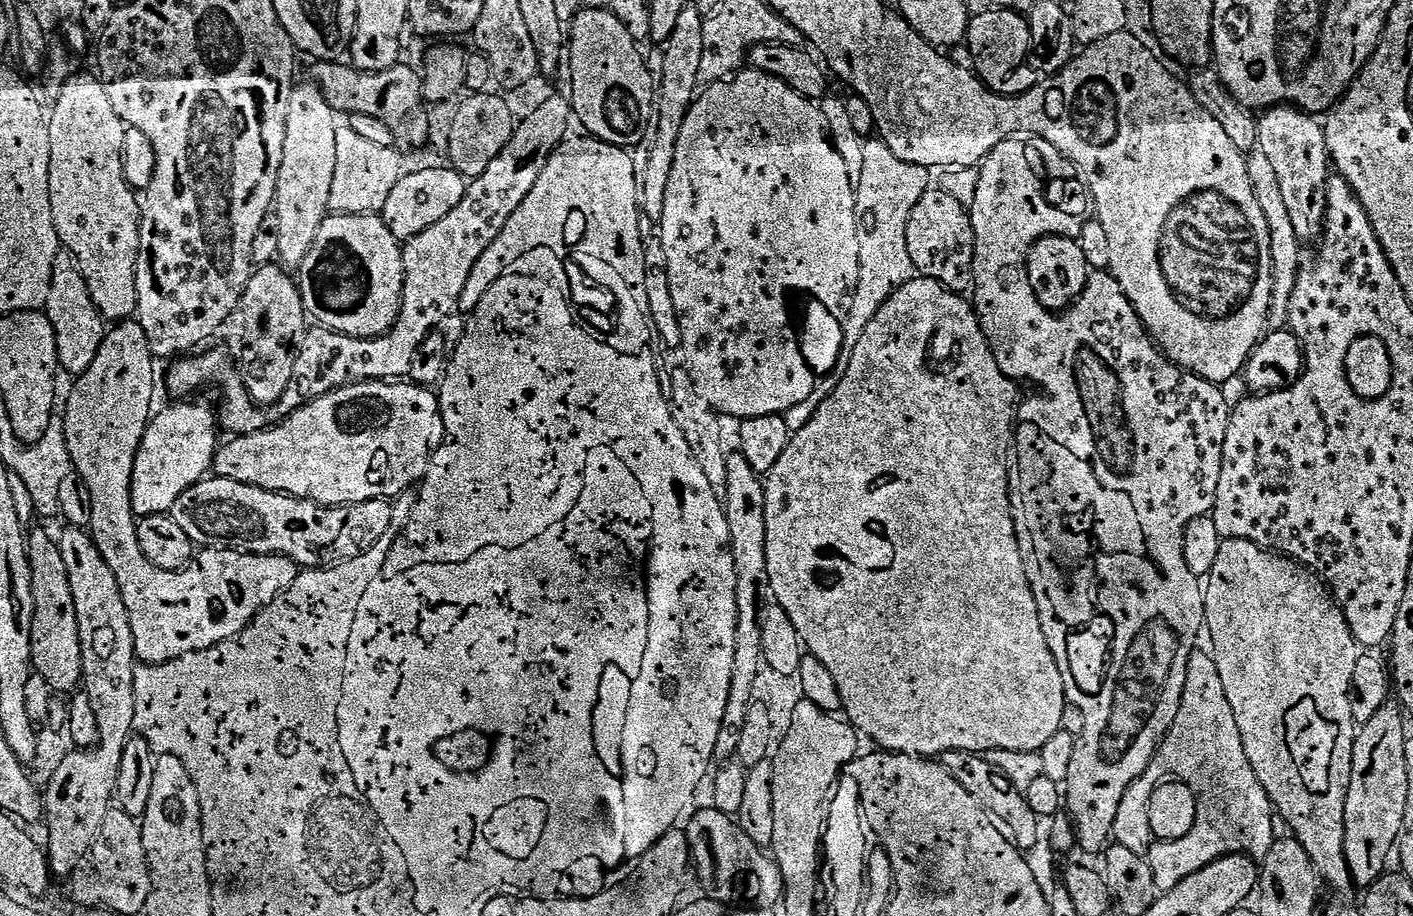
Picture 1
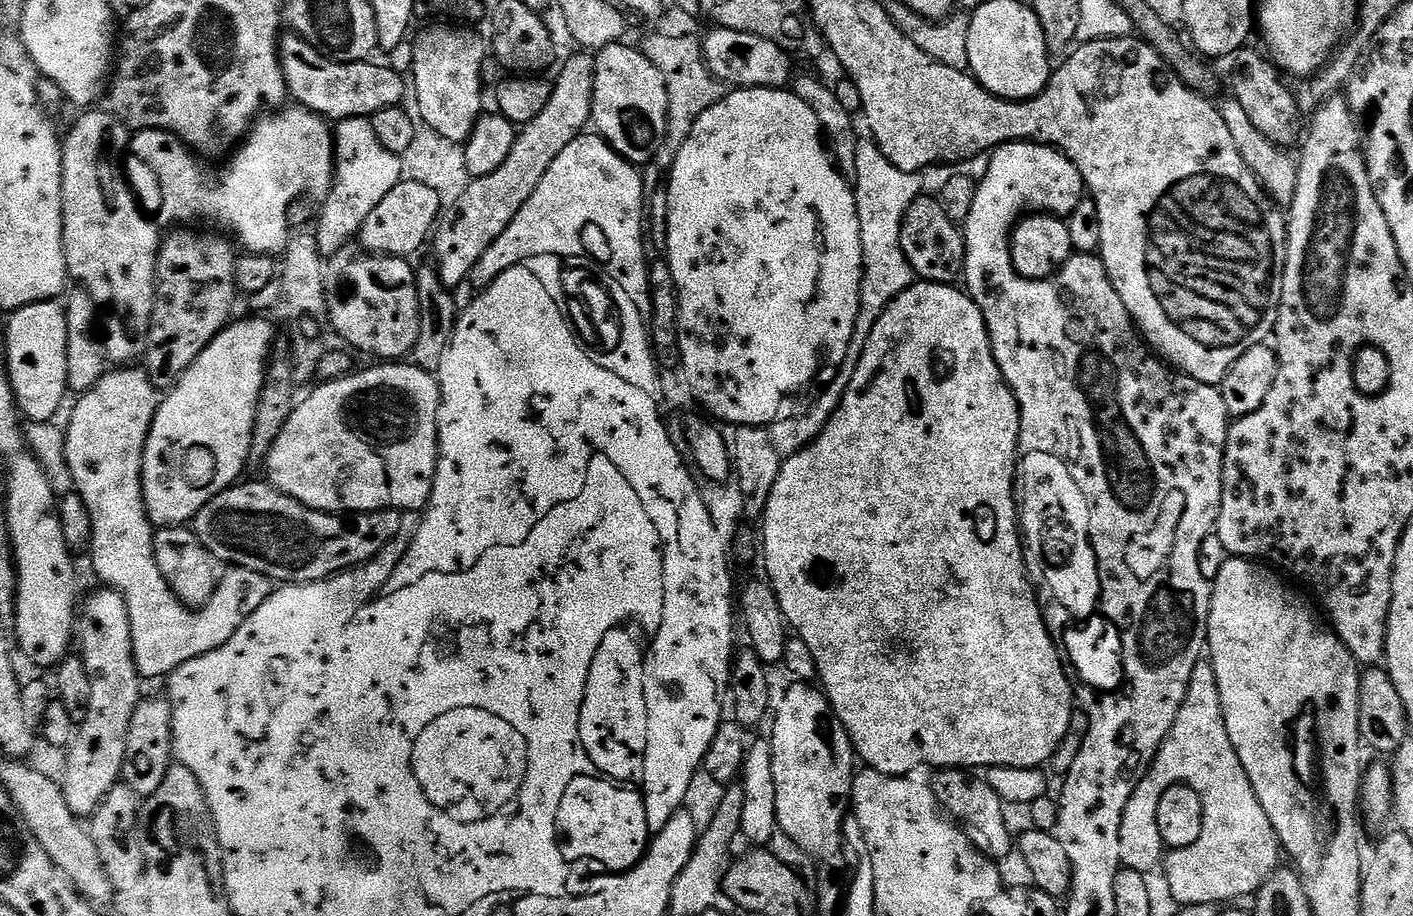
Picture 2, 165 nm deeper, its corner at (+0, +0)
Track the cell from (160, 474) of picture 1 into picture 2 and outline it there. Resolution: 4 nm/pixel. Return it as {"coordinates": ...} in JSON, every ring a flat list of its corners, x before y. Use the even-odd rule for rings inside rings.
{"coordinates":[[239,319,229,323,228,327,222,329,222,331,212,339,212,342,204,347,202,354,198,354,196,361,175,381,174,391,168,394,173,394,173,396,165,395,163,399,161,399,160,406,156,410,156,417,152,420,148,437,144,443,144,447,147,451,144,453,144,461,142,462,142,470,140,471,140,485,144,491,145,514,148,516,149,522,157,529,175,528,195,521,198,510,202,510,202,506,206,506,206,502,210,502,210,498,214,498,220,492,225,492,228,487,237,483,237,481,243,477,240,475,244,472,244,464,247,465,249,463,248,455,250,454,250,446,252,445,254,418,256,417,258,402,262,394,264,376,268,372,270,357,274,352,272,339,275,338,276,332,272,329,272,324,268,320,258,321,256,328,248,320,238,320]]}

